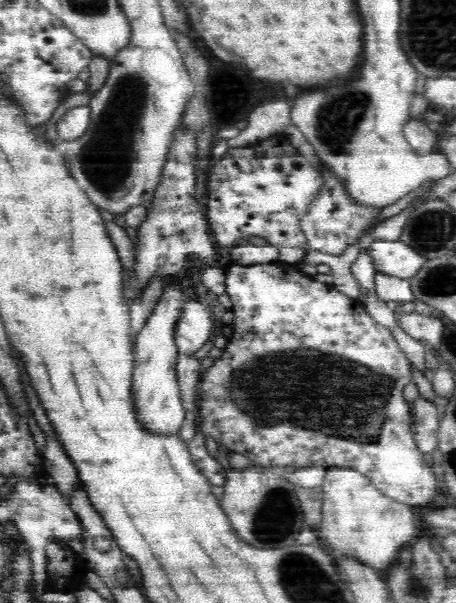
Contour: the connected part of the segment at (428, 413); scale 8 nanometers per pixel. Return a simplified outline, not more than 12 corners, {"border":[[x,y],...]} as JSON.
{"border":[[421,397],[412,402],[415,443],[429,459],[438,449],[438,409]]}

